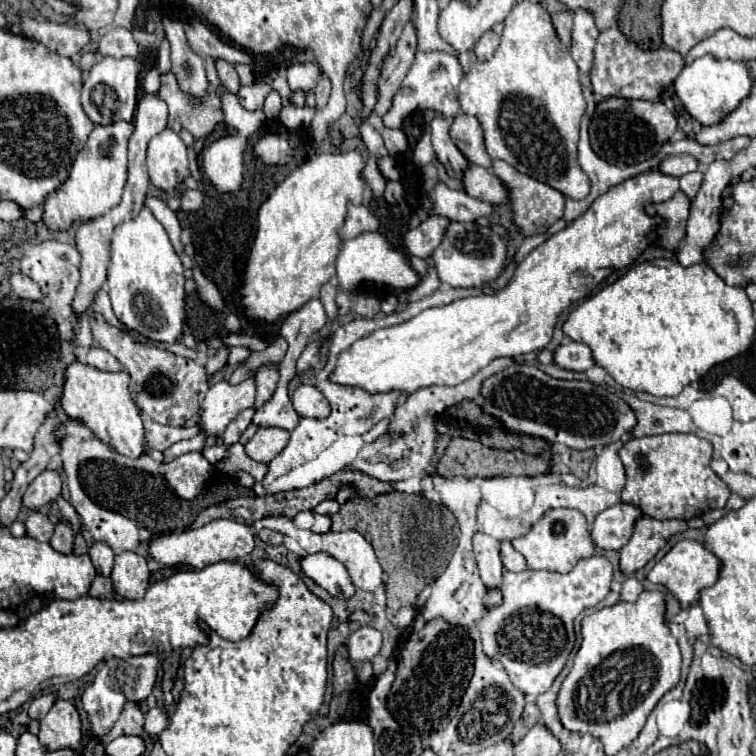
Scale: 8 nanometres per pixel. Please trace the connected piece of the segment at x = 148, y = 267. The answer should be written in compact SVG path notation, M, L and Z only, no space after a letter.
M144 206L136 218L114 228L108 286L114 314L126 328L162 342L176 342L182 336L186 322L184 266L174 252L164 226L154 218L148 206Z

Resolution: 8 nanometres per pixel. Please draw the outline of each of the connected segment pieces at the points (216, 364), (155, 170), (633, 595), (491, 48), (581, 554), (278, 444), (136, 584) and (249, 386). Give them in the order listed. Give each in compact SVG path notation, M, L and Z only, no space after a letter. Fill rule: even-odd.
M228 346L218 348L218 352L212 358L208 358L208 362L206 362L208 374L216 374L226 364L226 360L228 360Z
M166 128L148 144L148 174L162 192L174 192L190 174L188 156L182 138Z
M630 576L630 578L626 578L624 582L622 582L622 592L620 592L620 600L624 600L624 602L634 602L638 596L640 596L640 592L642 592L644 588L642 588L642 584L634 578L634 576Z
M486 32L486 34L482 34L482 38L478 40L478 44L476 44L476 48L474 48L474 52L476 52L476 58L482 62L482 60L490 60L492 58L492 54L496 52L496 48L498 48L498 44L500 44L500 36L496 34L496 32Z
M552 508L548 510L524 536L512 540L512 546L526 558L530 570L552 570L566 574L578 560L594 554L594 542L588 532L588 524L582 512L572 508Z
M258 428L258 432L244 446L246 454L256 462L270 462L278 456L286 442L290 440L290 432L284 428Z
M130 550L120 552L114 560L110 578L114 582L116 594L120 594L122 598L130 598L130 600L142 598L150 584L148 562L138 552L130 552Z
M250 376L242 384L228 384L220 380L210 386L204 402L200 404L198 426L206 436L218 436L242 410L254 406L254 378Z

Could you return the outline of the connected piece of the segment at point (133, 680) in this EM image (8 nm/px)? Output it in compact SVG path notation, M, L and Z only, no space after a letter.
M144 654L144 656L130 656L128 660L120 660L120 658L110 658L102 664L102 668L98 670L94 682L90 688L84 690L82 694L82 704L84 710L88 712L90 724L92 724L92 732L96 736L104 736L112 730L114 722L118 720L122 706L126 702L140 702L144 698L150 696L152 686L156 682L156 668L158 668L158 658L154 654Z

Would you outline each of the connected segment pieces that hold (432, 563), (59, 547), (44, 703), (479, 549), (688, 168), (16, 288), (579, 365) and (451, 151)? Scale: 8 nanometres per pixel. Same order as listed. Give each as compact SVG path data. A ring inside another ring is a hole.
M404 492L382 494L382 498L374 498L370 502L362 502L362 498L350 498L340 506L337 514L331 516L331 521L332 531L356 530L372 544L388 576L386 602L392 610L412 604L434 580L434 576L440 576L446 570L460 534L456 518L444 504Z
M58 522L58 524L56 524L56 530L54 530L54 536L50 538L50 546L52 546L56 552L70 554L70 552L72 552L72 546L74 546L72 526L66 524L66 522Z
M56 694L36 696L36 698L32 700L30 708L28 708L28 716L30 716L32 720L42 720L42 718L48 714L48 710L50 710L50 706L52 706L54 702L56 702Z
M476 532L472 536L472 546L474 546L474 556L478 562L480 578L484 580L486 586L498 588L502 582L502 560L500 560L500 542L492 536L486 536L484 532Z
M682 154L682 156L666 156L662 162L658 162L658 166L654 166L652 170L666 174L666 176L684 176L688 172L696 172L698 170L698 160L694 156Z
M22 274L10 276L10 288L16 296L26 298L26 300L40 300L42 298L42 290L38 290L38 286L34 286L34 282L30 282L30 278L26 278Z
M580 342L558 346L554 350L554 362L560 368L572 372L586 372L588 368L594 366L594 362L590 362L590 350L586 350L586 346L582 346Z
M436 116L432 122L432 146L434 146L434 152L436 152L436 158L450 166L454 172L462 172L468 162L466 158L462 156L462 152L456 148L456 144L452 142L452 138L448 136L448 122L442 118L442 116Z

